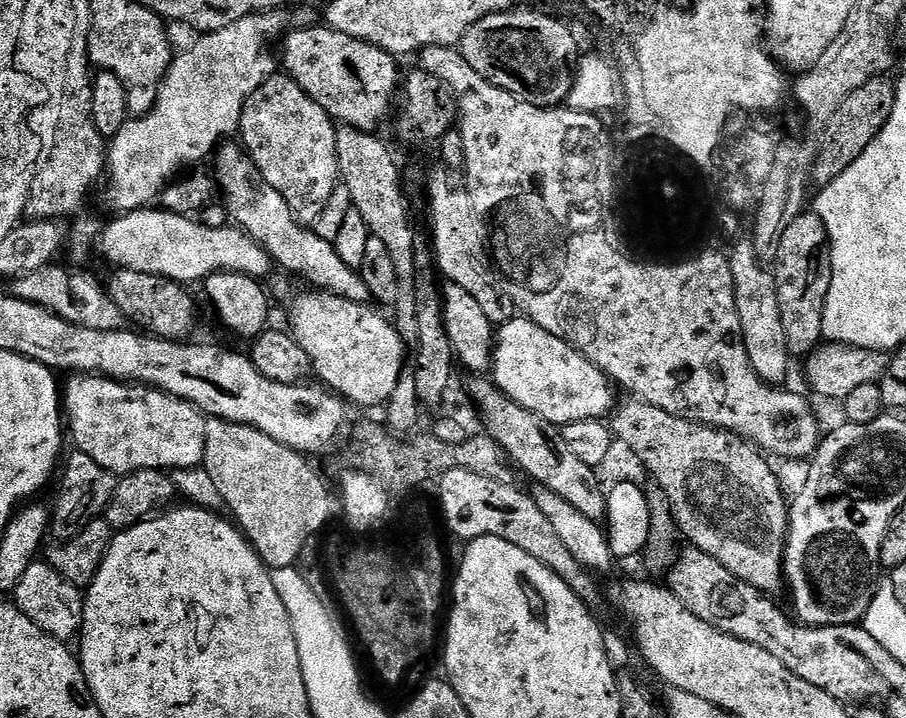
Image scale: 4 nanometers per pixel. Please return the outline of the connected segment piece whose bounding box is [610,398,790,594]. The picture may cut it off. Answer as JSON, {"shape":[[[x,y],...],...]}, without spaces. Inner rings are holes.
{"shape":[[[628,398],[611,413],[610,427],[613,437],[627,445],[642,460],[647,475],[658,481],[673,507],[673,518],[679,535],[693,548],[710,554],[730,574],[742,582],[754,586],[765,594],[776,594],[780,583],[785,583],[784,548],[788,544],[789,501],[784,500],[784,488],[772,469],[773,461],[755,444],[744,440],[736,432],[724,428],[711,428],[694,420],[683,420],[674,414],[666,414],[658,406],[650,406],[644,400]]]}

